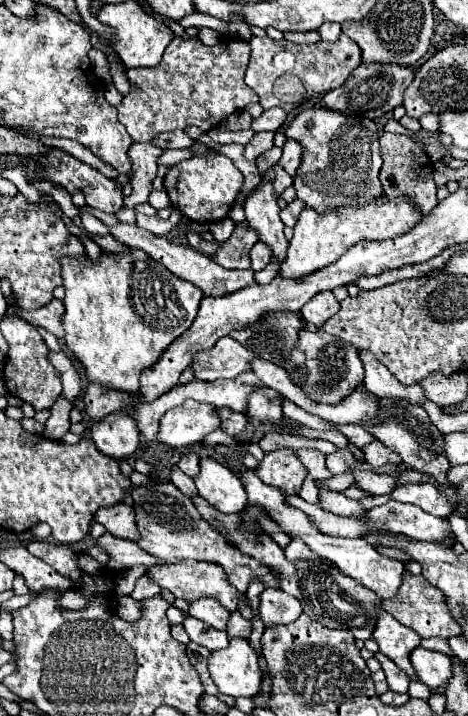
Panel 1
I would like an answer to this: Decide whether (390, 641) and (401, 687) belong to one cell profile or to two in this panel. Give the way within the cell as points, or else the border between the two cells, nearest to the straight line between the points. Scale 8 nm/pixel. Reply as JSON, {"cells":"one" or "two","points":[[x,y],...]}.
{"cells":"two","points":[[379,650],[384,655],[390,657],[403,672],[407,673],[407,676],[410,676],[411,680]]}

